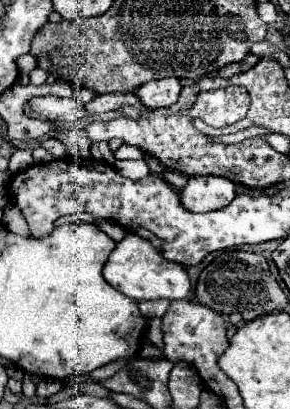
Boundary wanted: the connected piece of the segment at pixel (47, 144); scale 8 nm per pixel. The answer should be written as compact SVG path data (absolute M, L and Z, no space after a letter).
M45 139L45 141L41 141L41 147L47 149L47 151L49 151L53 157L57 157L57 159L61 159L61 157L65 155L65 147L63 147L63 143L57 141L57 139Z

